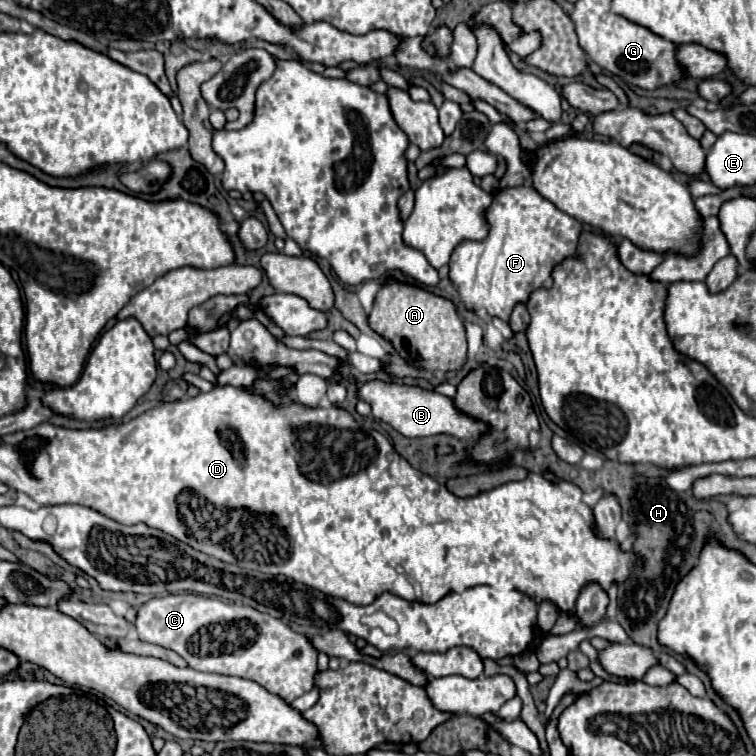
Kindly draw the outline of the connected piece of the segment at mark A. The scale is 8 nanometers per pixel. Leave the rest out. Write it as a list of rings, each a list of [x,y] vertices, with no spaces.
[[[388,278],[376,294],[374,308],[368,314],[372,330],[388,338],[398,354],[412,366],[428,370],[460,370],[466,362],[466,332],[452,300],[436,296],[420,286]]]

